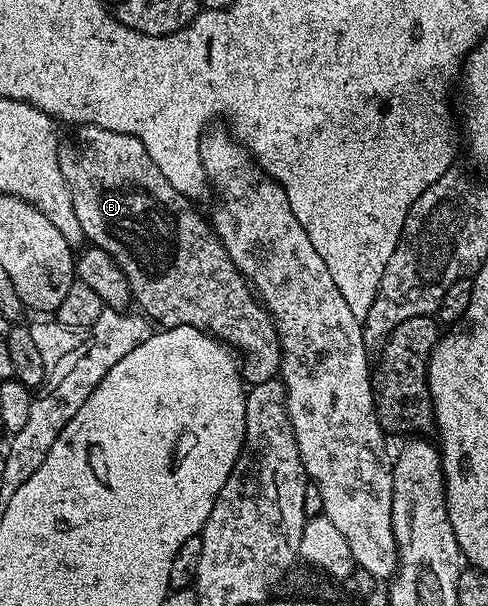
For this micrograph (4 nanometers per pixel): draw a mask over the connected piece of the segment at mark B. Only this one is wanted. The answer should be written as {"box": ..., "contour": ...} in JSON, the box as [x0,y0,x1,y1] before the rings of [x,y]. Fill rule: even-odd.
{"box":[59,125,283,384],"contour":[[[86,125],[80,126],[76,131],[79,132],[72,137],[71,143],[64,142],[59,149],[61,173],[69,185],[73,211],[77,213],[77,221],[81,221],[84,240],[90,246],[99,247],[105,253],[109,253],[111,260],[121,269],[121,273],[125,273],[127,285],[131,289],[132,300],[136,304],[139,302],[140,308],[138,307],[138,310],[152,324],[158,325],[160,328],[166,329],[168,327],[180,327],[181,325],[196,327],[206,331],[214,339],[218,339],[220,343],[225,343],[228,347],[241,353],[241,374],[248,384],[276,378],[279,375],[279,366],[283,360],[283,350],[281,349],[281,341],[279,340],[273,317],[264,309],[258,295],[252,291],[251,284],[247,282],[247,278],[239,272],[237,265],[233,265],[233,257],[229,257],[229,253],[225,253],[225,245],[217,238],[214,227],[211,226],[205,215],[202,215],[195,208],[198,206],[181,193],[177,193],[177,189],[173,189],[173,185],[169,185],[169,181],[165,181],[165,176],[162,175],[161,169],[157,169],[157,164],[153,162],[153,157],[149,157],[149,149],[145,149],[145,145],[141,145],[141,141],[137,141],[137,137],[126,135],[125,133],[113,133],[113,129],[101,129],[100,127],[88,127]]]}

